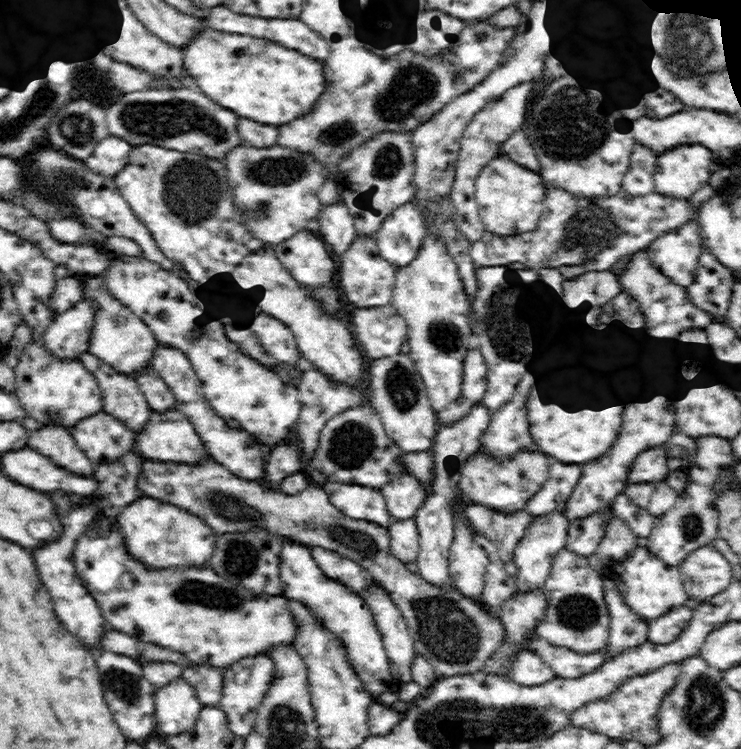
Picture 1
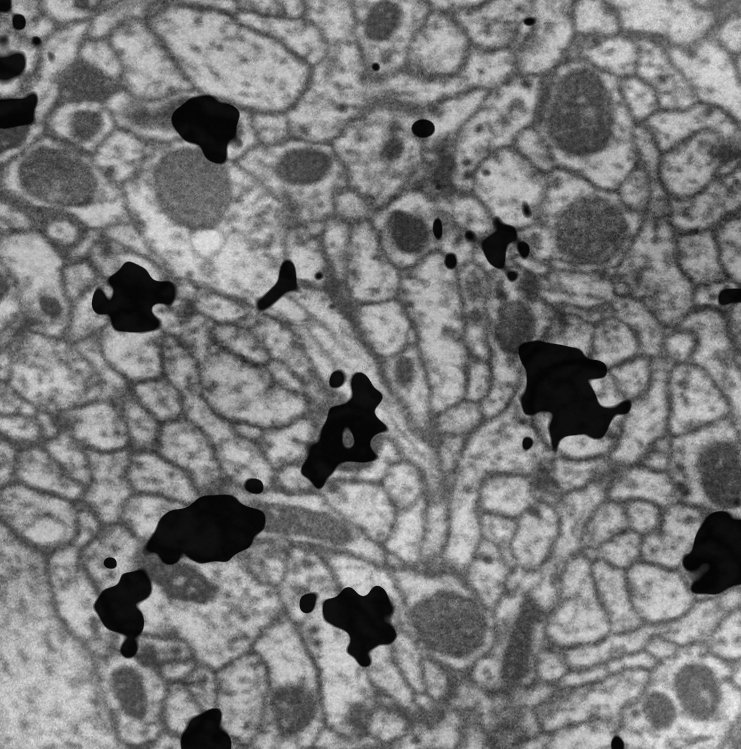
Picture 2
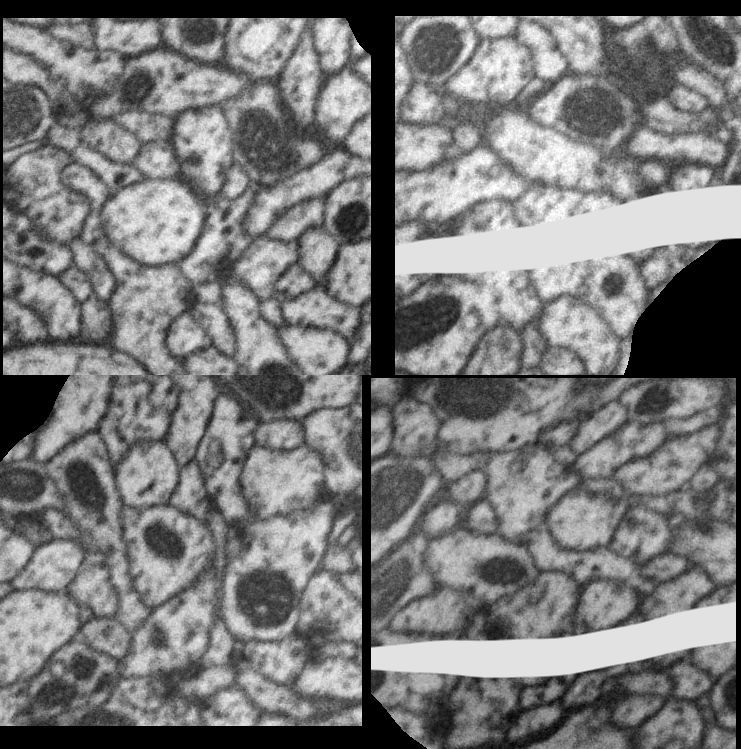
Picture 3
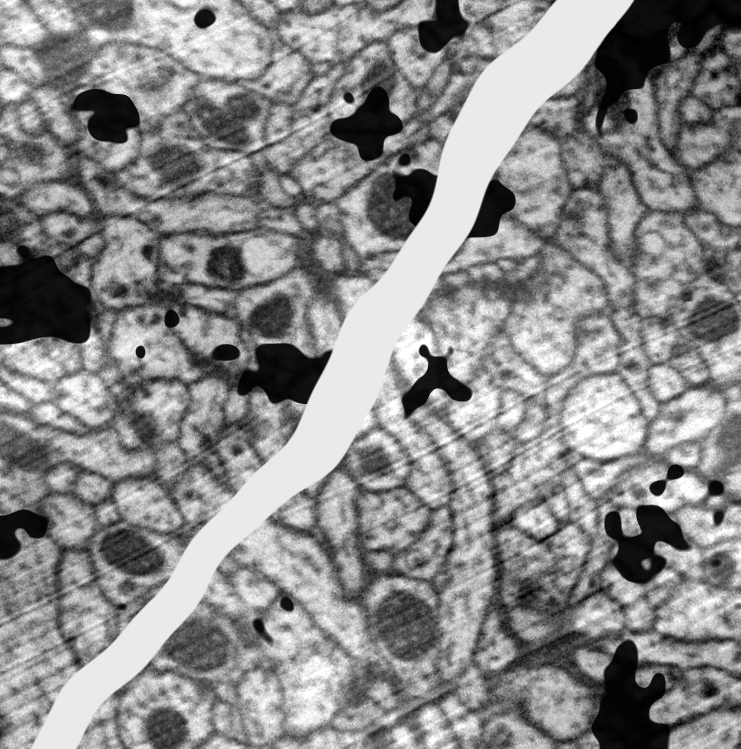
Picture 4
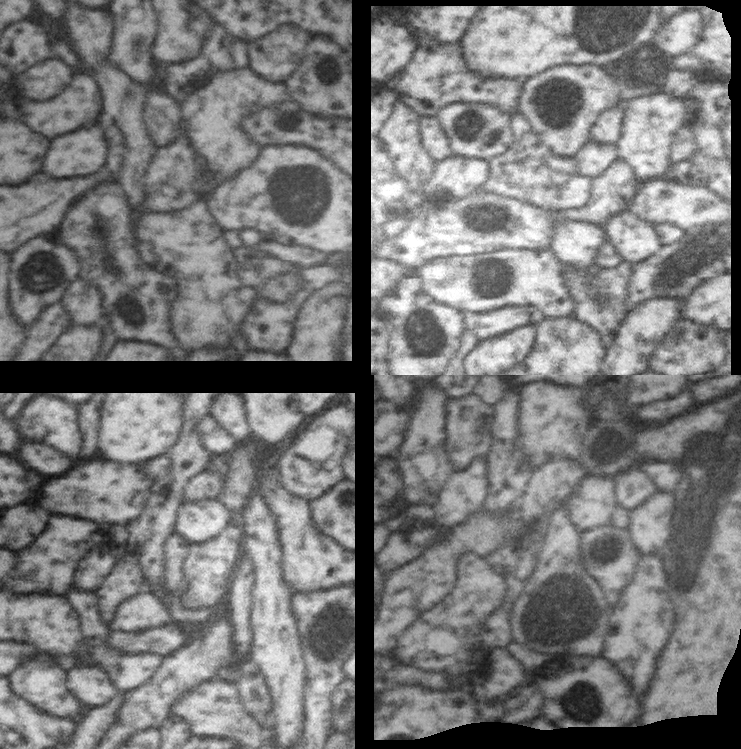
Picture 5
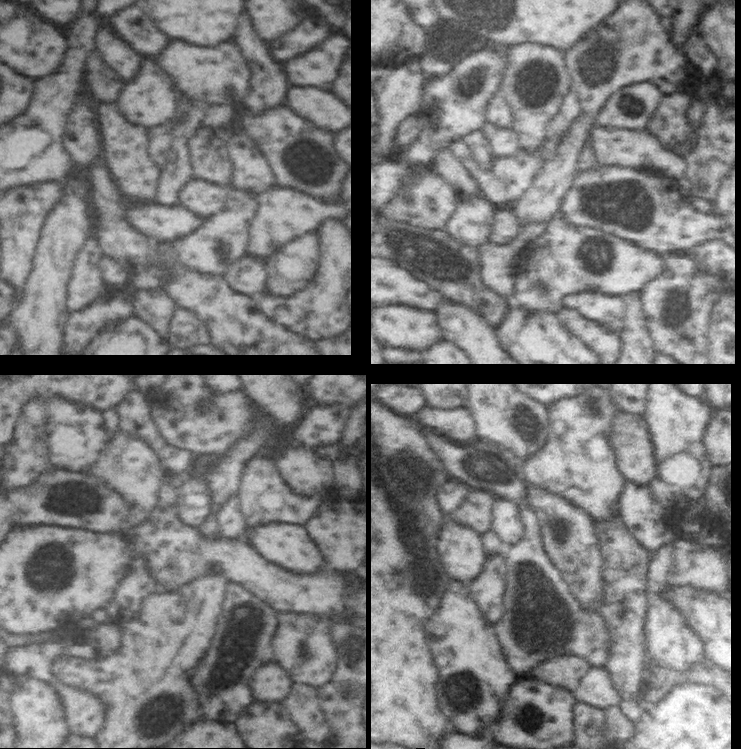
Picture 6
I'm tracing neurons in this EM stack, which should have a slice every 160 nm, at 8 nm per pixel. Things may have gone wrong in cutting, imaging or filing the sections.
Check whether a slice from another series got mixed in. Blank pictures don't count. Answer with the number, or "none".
none

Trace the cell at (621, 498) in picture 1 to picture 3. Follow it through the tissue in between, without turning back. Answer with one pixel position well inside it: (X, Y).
(298, 220)

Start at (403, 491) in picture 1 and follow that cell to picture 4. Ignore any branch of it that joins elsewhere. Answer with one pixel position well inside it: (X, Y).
(430, 481)

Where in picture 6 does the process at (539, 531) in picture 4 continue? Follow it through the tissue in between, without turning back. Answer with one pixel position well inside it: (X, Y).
(152, 100)

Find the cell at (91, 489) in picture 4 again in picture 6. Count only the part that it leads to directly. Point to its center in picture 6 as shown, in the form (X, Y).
(476, 512)

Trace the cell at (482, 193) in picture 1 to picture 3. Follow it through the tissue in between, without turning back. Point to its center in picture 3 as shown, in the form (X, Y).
(272, 481)

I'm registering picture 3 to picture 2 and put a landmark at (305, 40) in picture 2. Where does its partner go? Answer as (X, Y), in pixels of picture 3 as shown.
(52, 568)

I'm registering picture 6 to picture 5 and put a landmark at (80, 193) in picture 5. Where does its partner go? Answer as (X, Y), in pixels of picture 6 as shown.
(266, 580)

